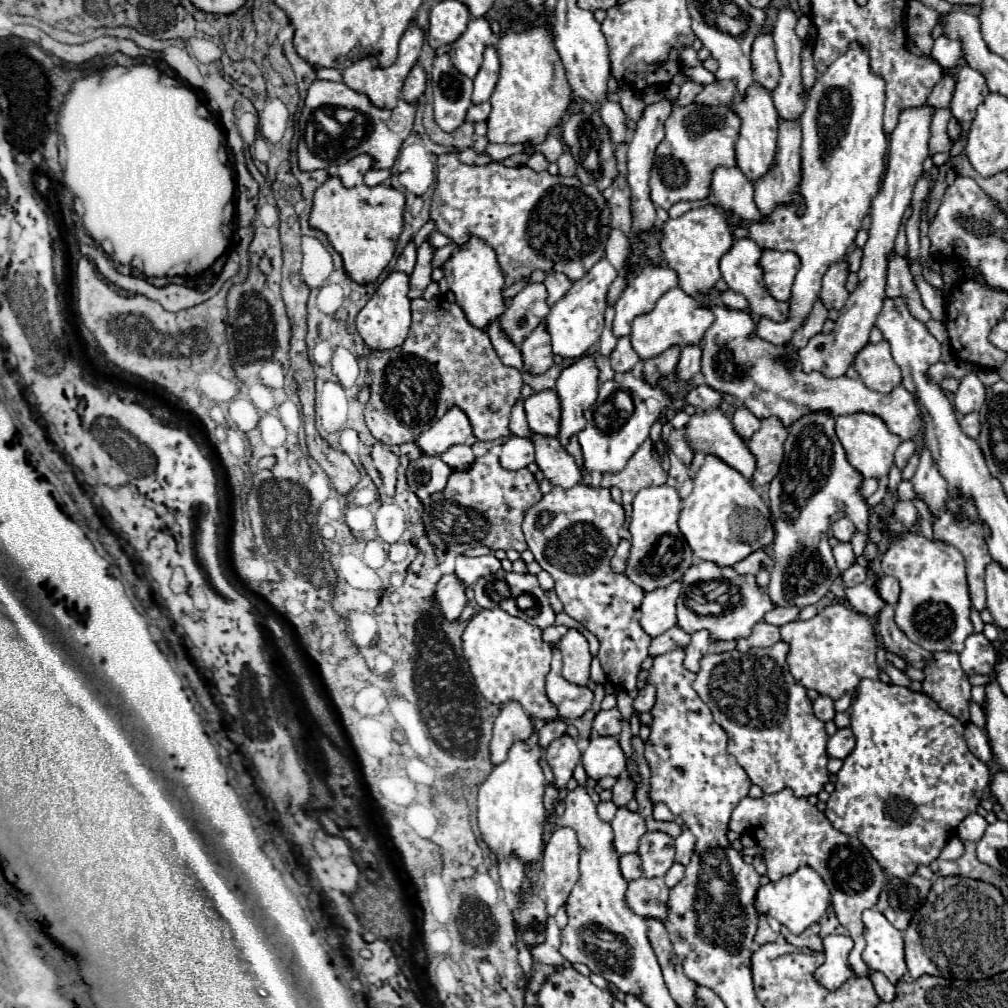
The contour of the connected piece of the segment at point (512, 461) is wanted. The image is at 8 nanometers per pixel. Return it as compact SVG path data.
M511 436L503 446L501 446L501 464L507 470L521 470L527 468L535 460L535 448L529 438L519 438Z

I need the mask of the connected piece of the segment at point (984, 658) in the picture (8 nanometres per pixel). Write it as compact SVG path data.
M971 634L965 640L965 650L959 654L961 668L967 676L973 674L991 674L995 666L995 650L993 644L985 638L985 634Z

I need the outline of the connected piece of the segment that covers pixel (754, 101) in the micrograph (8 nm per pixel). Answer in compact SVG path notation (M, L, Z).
M755 84L749 88L747 96L741 98L737 104L731 104L731 108L741 116L741 134L737 140L737 164L741 172L751 180L757 182L767 172L771 172L775 156L777 156L777 136L779 136L779 116L771 100L771 92Z

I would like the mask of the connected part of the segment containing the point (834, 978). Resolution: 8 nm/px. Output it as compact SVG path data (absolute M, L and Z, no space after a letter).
M825 936L825 964L817 968L815 976L825 988L837 990L843 982L847 982L853 976L853 970L849 966L849 952L853 950L853 940L849 936Z

